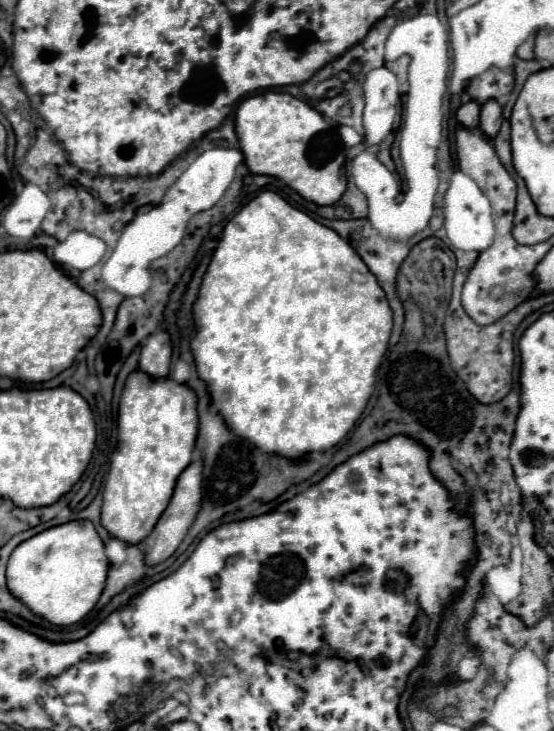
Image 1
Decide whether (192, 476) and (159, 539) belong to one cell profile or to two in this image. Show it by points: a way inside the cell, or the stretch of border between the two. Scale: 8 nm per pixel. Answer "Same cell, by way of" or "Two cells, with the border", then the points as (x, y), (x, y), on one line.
Same cell, by way of (189, 513)

